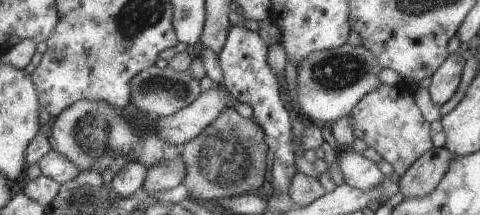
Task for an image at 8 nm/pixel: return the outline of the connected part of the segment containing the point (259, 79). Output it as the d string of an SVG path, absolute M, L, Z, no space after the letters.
M230 23L226 33L226 43L217 54L222 71L221 85L233 99L247 103L251 107L251 118L265 135L271 135L277 141L277 149L273 153L273 163L271 163L271 186L273 190L279 189L281 193L288 193L289 180L296 172L295 156L291 150L290 118L279 97L278 81L266 62L267 48L256 31L245 28L242 23L237 25Z

